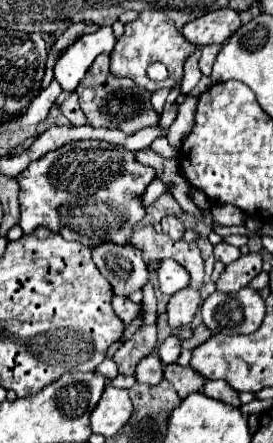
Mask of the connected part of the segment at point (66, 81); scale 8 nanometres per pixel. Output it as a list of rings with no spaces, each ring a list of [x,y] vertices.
[[[102,26],[94,34],[86,34],[78,38],[54,66],[54,78],[62,84],[62,90],[72,92],[76,84],[84,78],[96,56],[112,54],[116,38],[112,34],[112,26]]]

